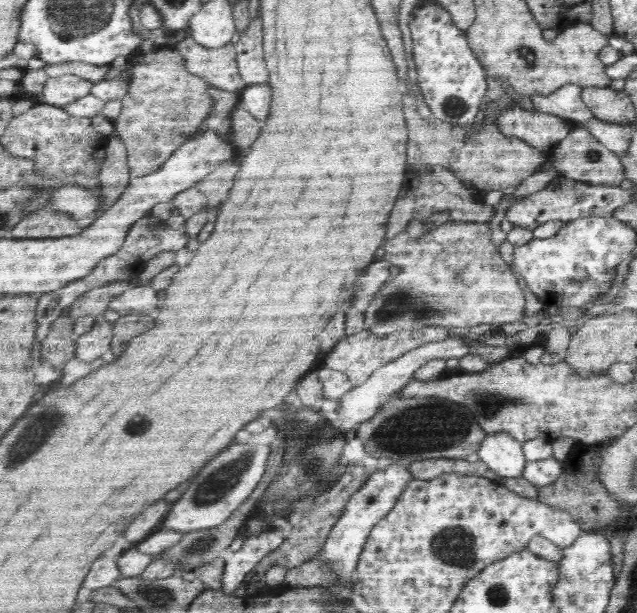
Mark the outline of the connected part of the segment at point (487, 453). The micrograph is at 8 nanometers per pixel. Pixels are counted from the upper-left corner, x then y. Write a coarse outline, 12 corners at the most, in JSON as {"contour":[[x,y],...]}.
{"contour":[[488,434],[474,456],[504,478],[523,477],[522,442]]}

